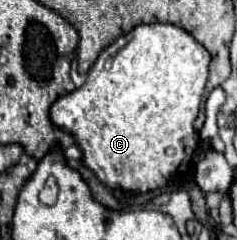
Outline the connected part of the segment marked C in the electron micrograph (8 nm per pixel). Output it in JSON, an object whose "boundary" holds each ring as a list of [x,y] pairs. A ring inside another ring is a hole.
{"boundary":[[[160,22],[140,24],[100,52],[98,60],[88,70],[86,82],[52,104],[50,120],[54,126],[74,136],[76,146],[82,150],[84,164],[104,186],[118,186],[126,192],[138,194],[168,190],[182,184],[192,174],[190,160],[198,148],[194,120],[198,116],[202,92],[208,80],[208,62],[208,50],[186,30]]]}

